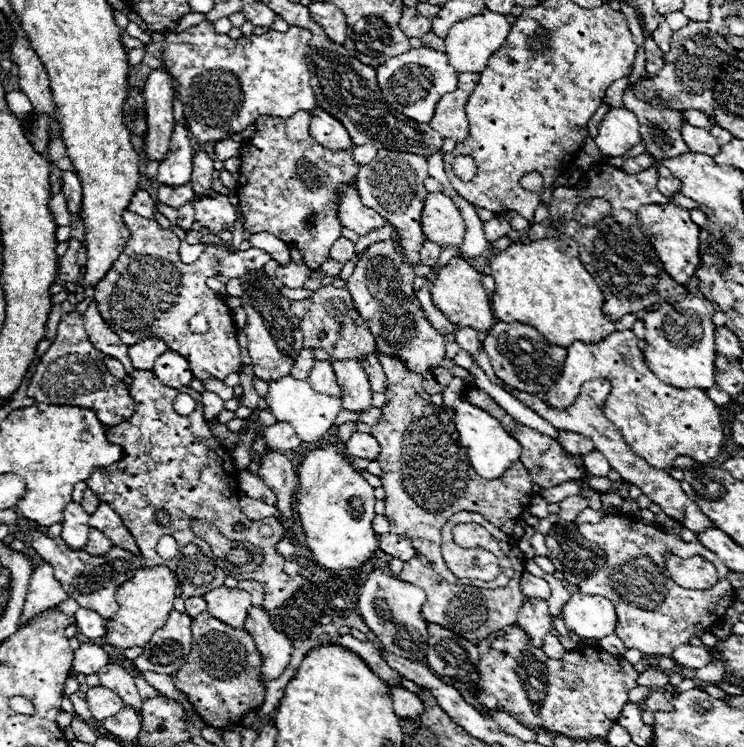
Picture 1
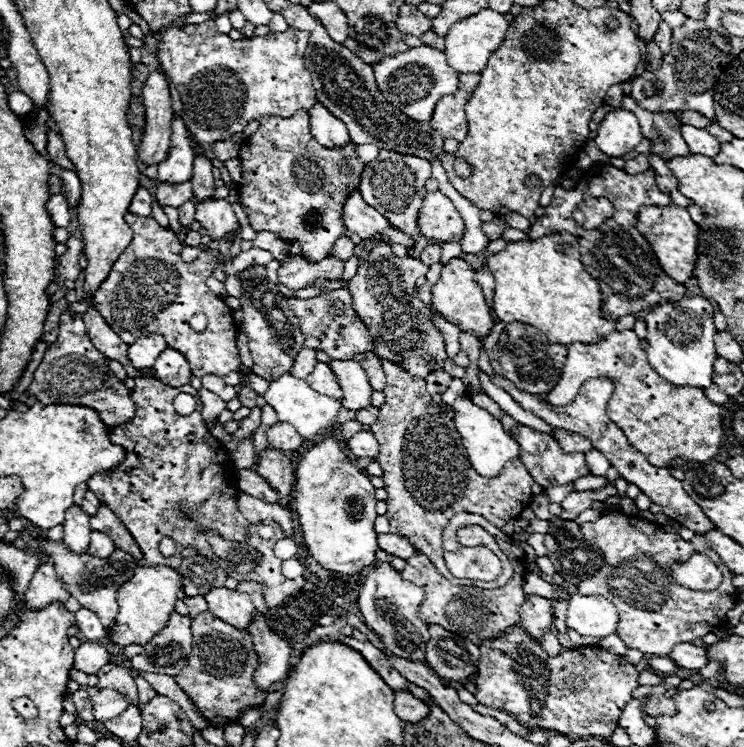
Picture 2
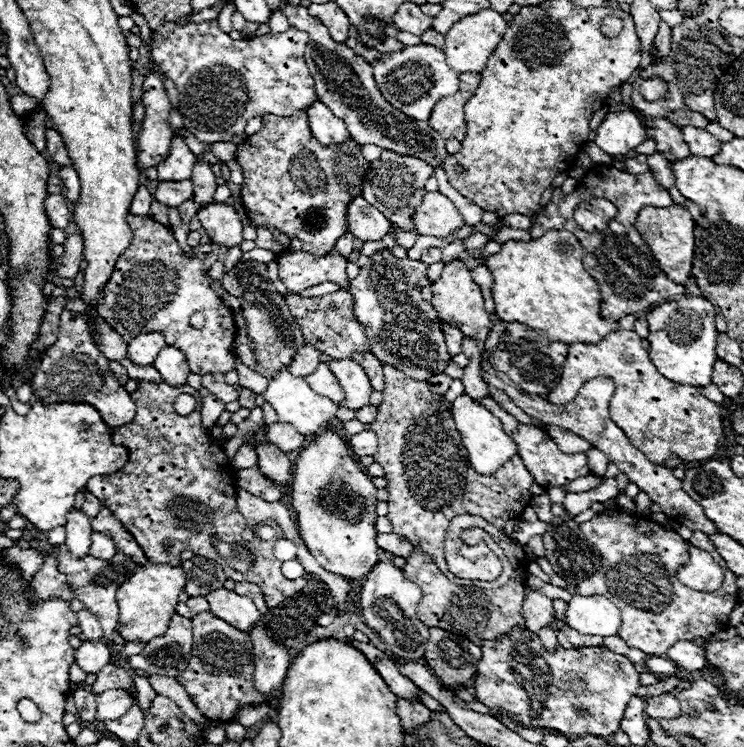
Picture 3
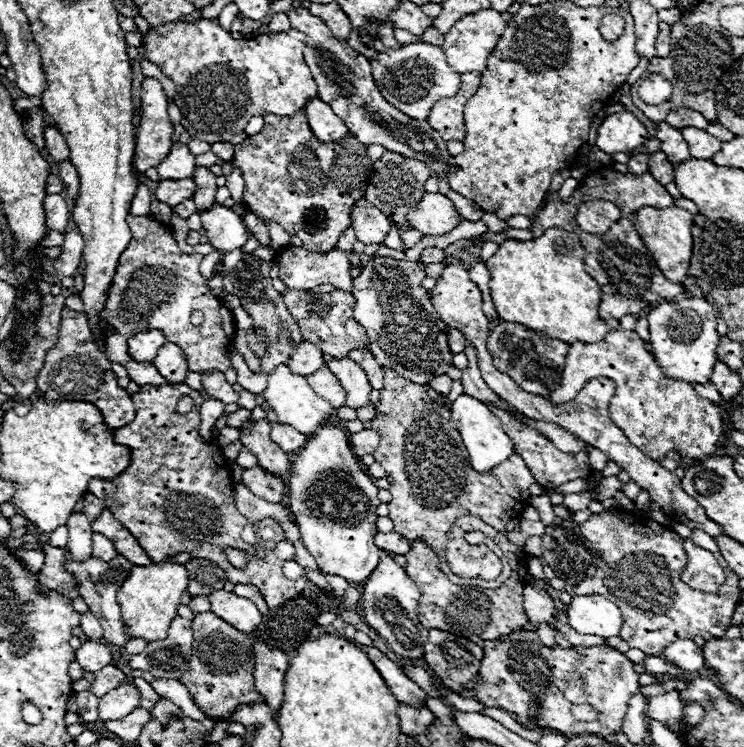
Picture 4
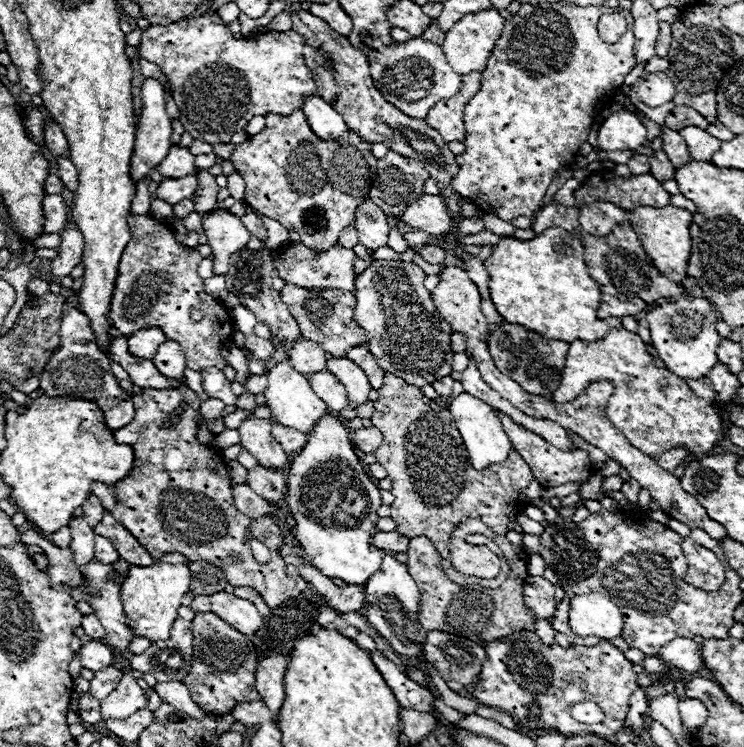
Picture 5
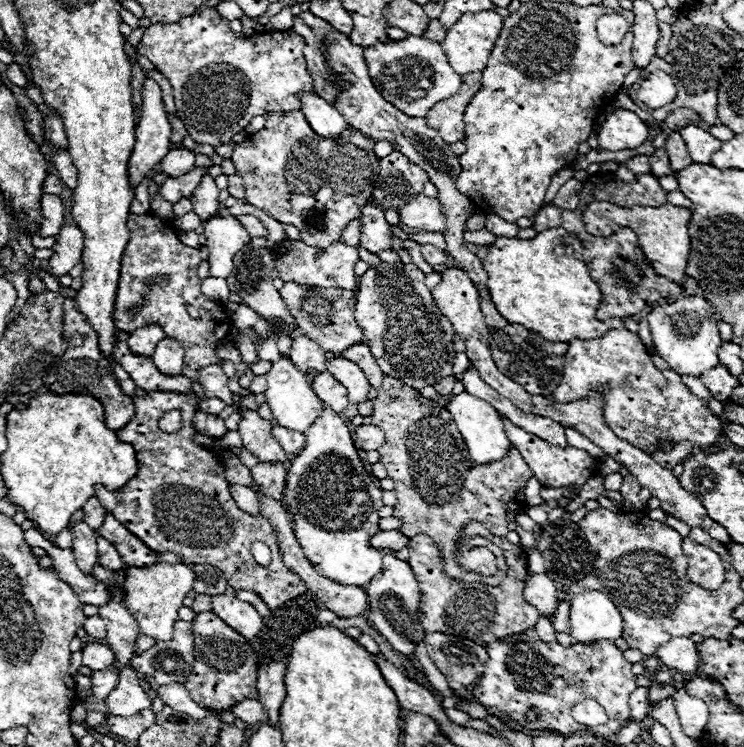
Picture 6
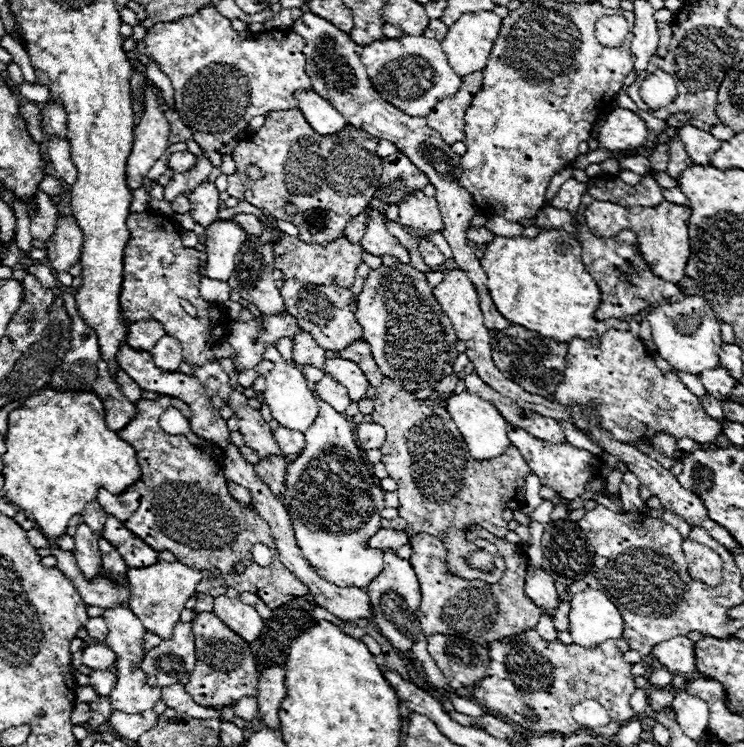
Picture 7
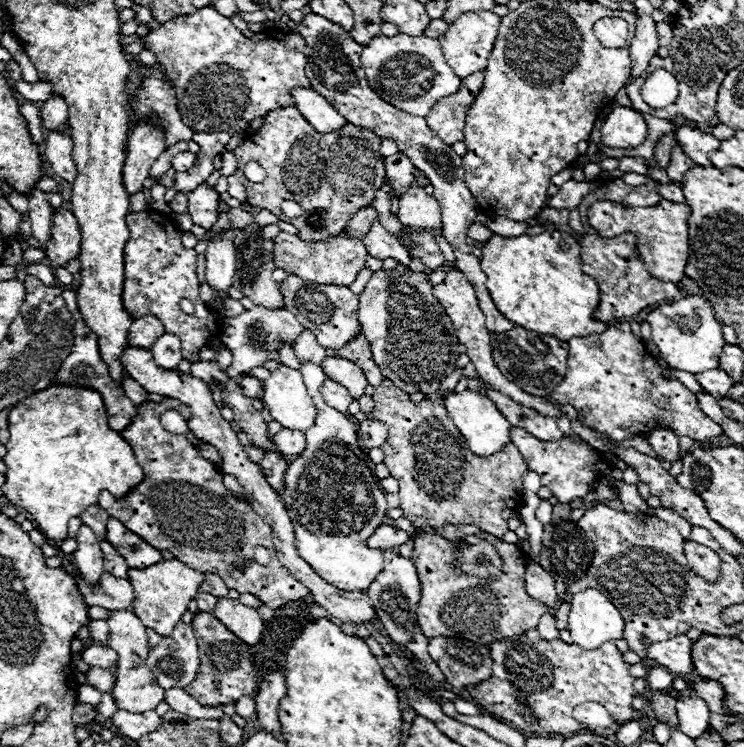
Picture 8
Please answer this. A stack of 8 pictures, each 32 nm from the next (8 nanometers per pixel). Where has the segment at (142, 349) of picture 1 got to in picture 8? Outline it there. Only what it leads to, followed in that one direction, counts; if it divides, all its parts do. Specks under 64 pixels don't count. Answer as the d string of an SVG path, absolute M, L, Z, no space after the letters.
M144 316L140 320L134 320L130 326L130 346L150 350L150 346L154 344L154 340L158 340L158 336L162 336L162 332L166 330L156 316Z

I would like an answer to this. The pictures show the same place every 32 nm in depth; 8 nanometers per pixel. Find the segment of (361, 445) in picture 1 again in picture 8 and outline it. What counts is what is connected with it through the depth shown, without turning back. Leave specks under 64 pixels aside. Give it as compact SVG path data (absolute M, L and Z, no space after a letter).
M362 420L358 424L358 442L362 448L380 448L388 438L388 430L382 422Z

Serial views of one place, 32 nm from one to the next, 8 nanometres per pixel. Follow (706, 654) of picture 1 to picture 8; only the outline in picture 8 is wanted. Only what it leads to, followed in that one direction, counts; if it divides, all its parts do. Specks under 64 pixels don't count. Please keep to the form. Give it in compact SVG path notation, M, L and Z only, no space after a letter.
M676 636L674 640L656 642L648 646L648 658L656 660L672 674L688 674L692 666L692 640L686 636Z

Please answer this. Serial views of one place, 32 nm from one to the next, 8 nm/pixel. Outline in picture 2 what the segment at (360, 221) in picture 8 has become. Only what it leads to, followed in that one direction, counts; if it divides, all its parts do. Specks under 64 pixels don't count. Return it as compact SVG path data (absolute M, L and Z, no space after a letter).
M346 236L338 238L334 248L332 248L332 252L330 252L330 256L338 256L338 260L352 258L354 256L354 242L350 238L346 238Z

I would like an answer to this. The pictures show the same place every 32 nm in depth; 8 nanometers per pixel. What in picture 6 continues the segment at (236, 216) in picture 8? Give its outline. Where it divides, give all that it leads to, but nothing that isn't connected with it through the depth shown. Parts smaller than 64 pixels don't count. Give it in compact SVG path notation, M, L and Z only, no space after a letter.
M244 214L244 216L238 216L238 220L242 220L242 226L248 230L250 236L258 236L258 238L266 236L266 228L264 228L264 224L256 216Z

